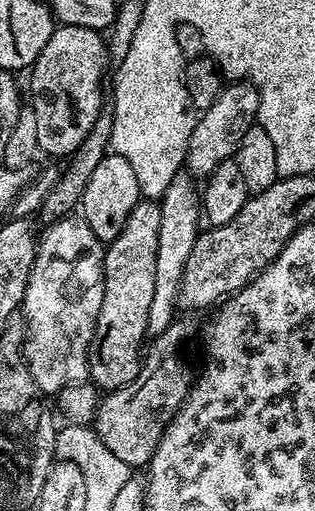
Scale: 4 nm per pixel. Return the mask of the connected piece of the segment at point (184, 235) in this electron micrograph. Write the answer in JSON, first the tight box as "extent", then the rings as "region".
{"extent":[147,171,201,339],"region":[[[181,171],[173,175],[173,183],[158,202],[161,211],[161,227],[157,231],[157,275],[153,275],[153,304],[149,307],[147,337],[154,339],[163,334],[177,317],[177,302],[181,275],[185,263],[193,252],[193,243],[197,243],[201,232],[201,193],[196,178],[190,172]]]}

